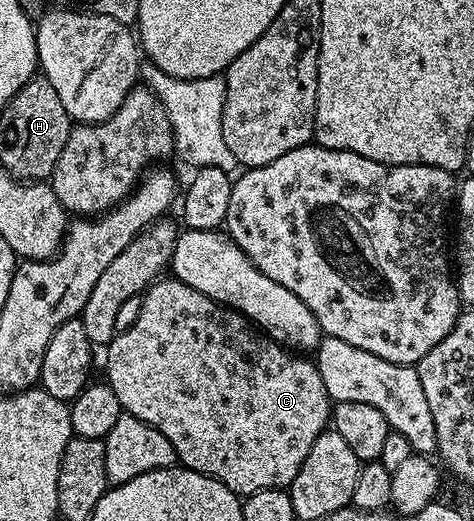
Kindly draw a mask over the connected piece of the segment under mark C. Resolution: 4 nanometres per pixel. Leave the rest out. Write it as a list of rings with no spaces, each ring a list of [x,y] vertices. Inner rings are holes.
[[[159,279],[146,290],[141,298],[142,306],[140,315],[136,315],[136,323],[132,323],[130,329],[115,332],[109,345],[105,346],[106,353],[106,377],[105,384],[116,391],[116,399],[120,399],[123,410],[131,413],[136,419],[156,427],[168,443],[176,451],[178,461],[185,468],[203,473],[209,477],[214,477],[224,487],[239,495],[249,495],[261,489],[286,489],[296,479],[296,471],[308,459],[308,451],[312,451],[312,443],[322,433],[327,432],[332,421],[332,402],[328,391],[324,387],[324,379],[320,379],[320,371],[313,360],[305,361],[305,356],[295,355],[287,351],[276,341],[271,341],[269,337],[263,335],[250,320],[235,309],[218,304],[208,295],[188,287],[184,282],[177,279]]]

